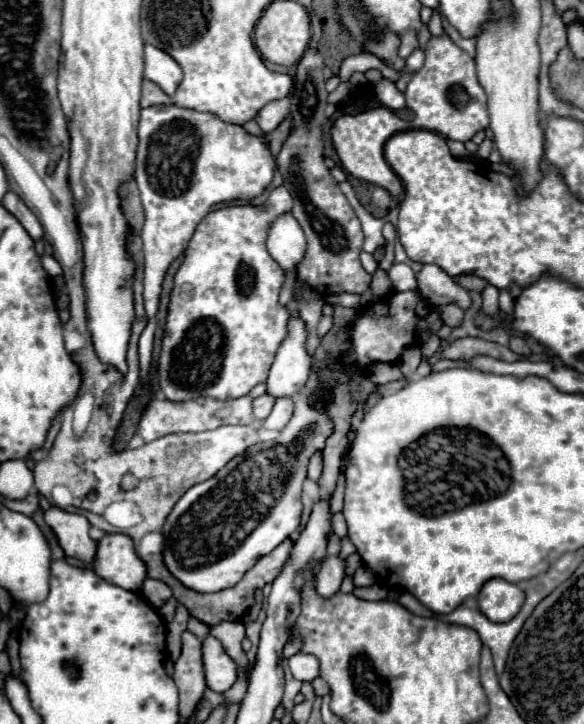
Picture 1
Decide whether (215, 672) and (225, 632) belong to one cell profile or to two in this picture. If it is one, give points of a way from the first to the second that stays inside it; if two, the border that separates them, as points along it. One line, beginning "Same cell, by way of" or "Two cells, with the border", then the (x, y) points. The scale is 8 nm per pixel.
Two cells, with the border (208, 636), (213, 636), (217, 638), (217, 641), (221, 642), (226, 654), (238, 663), (240, 674)

